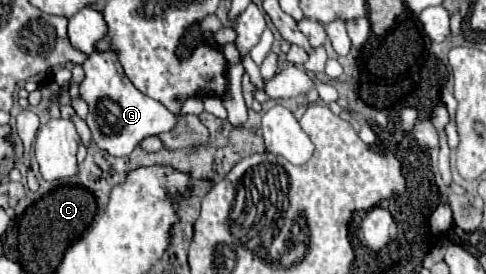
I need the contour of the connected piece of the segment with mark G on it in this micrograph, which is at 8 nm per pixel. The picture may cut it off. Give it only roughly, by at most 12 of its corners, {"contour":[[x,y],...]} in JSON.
{"contour":[[116,51],[82,65],[94,143],[114,157],[178,117],[130,83]]}

